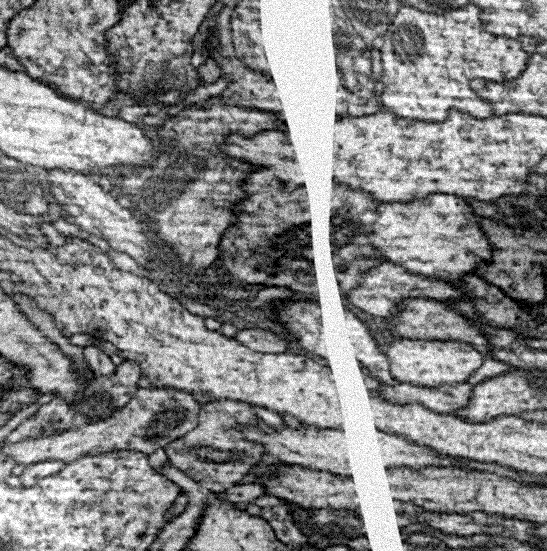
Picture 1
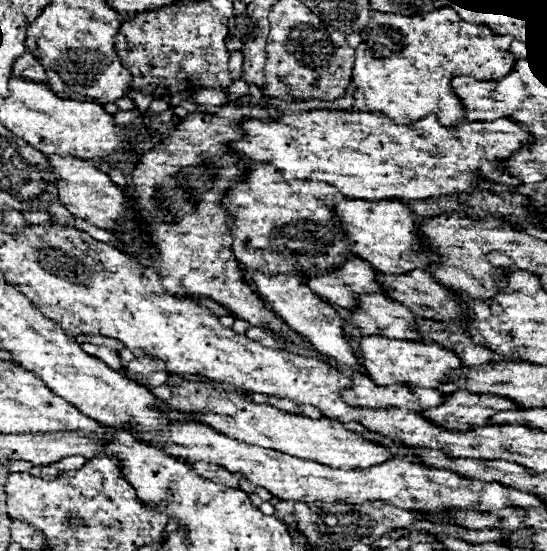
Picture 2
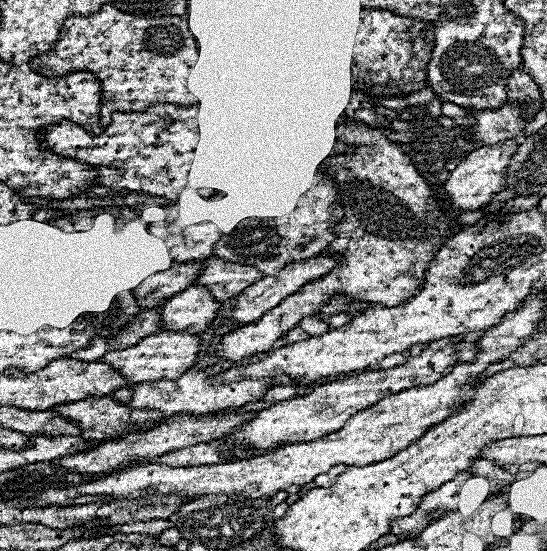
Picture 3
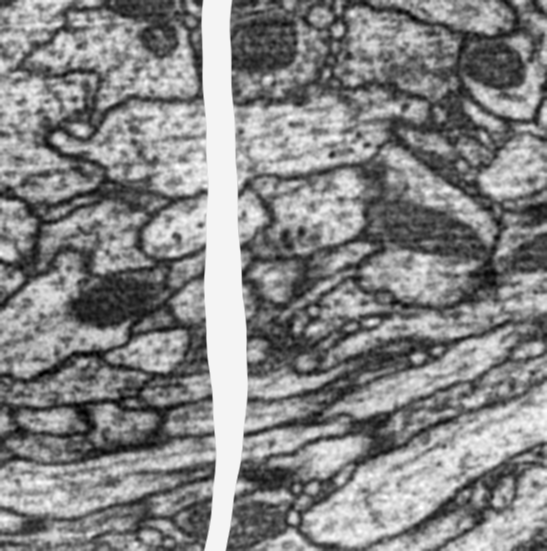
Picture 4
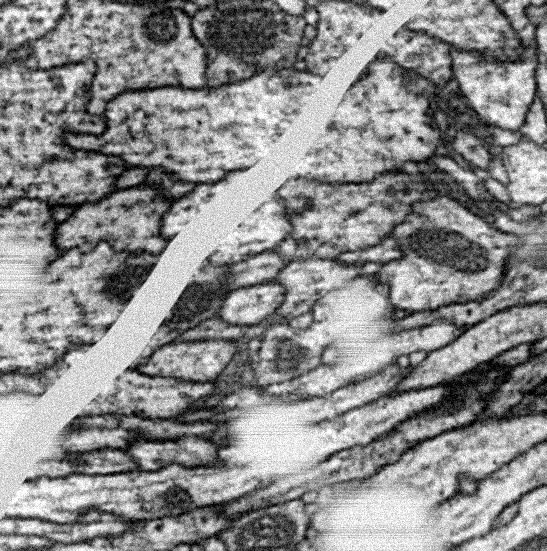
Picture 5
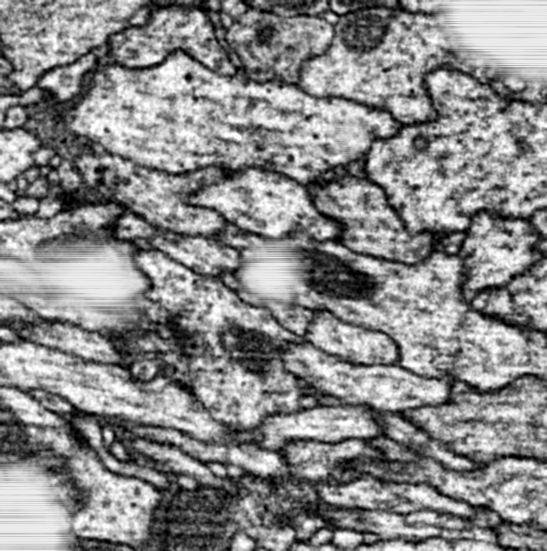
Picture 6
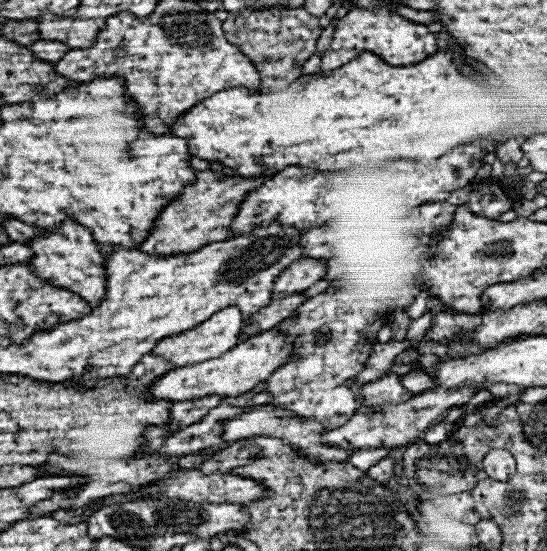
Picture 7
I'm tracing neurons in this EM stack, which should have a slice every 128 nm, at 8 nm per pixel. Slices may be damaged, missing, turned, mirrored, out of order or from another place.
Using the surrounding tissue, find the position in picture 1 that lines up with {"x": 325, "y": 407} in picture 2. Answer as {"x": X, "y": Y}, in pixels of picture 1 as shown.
{"x": 310, "y": 410}

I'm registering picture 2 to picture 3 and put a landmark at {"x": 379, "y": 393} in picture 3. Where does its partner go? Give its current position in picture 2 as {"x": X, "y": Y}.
{"x": 167, "y": 393}

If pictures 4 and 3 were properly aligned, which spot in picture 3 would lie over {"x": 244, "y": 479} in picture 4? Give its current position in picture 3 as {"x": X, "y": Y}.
{"x": 234, "y": 478}

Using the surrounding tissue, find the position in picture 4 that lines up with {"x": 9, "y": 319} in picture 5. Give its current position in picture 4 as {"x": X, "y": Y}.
{"x": 19, "y": 330}

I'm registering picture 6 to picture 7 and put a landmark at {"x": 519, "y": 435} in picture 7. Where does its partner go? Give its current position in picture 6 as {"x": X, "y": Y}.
{"x": 27, "y": 435}

